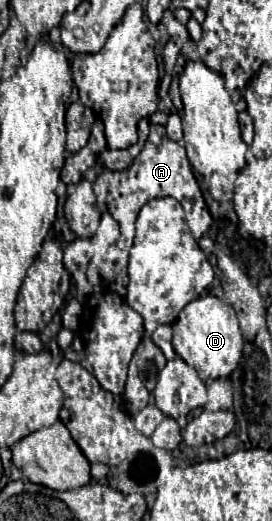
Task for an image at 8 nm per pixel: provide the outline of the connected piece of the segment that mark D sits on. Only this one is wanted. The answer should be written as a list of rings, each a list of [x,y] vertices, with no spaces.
[[[210,294],[192,300],[180,310],[176,324],[172,326],[172,346],[188,366],[196,368],[202,380],[218,380],[230,376],[236,370],[242,350],[242,334],[238,328],[236,312]]]

